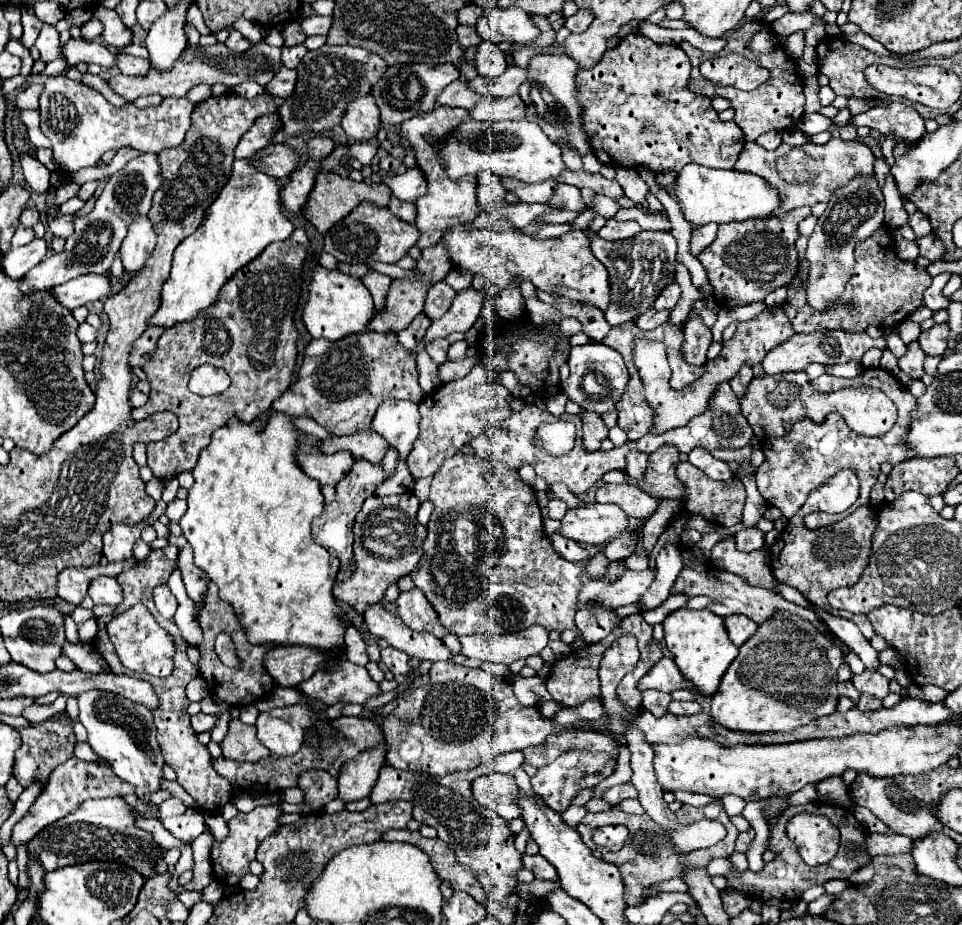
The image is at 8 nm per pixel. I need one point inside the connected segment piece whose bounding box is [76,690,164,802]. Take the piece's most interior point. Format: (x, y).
(124, 735)

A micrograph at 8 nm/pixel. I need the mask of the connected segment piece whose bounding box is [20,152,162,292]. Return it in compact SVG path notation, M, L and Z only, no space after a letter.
M140 154L138 158L130 160L124 170L116 172L110 176L106 182L102 194L96 200L96 206L92 212L84 216L74 216L74 234L66 240L66 248L62 254L52 254L42 260L42 264L34 266L24 280L20 282L22 292L30 290L46 290L54 288L62 282L68 282L80 274L90 274L90 272L108 272L120 246L122 240L126 238L128 226L138 218L146 216L152 204L152 196L162 184L160 176L160 166L156 160L156 154Z

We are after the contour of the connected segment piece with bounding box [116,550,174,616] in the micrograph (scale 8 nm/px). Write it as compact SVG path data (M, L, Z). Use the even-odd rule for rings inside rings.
M152 550L150 556L142 560L136 568L130 568L116 578L124 588L124 602L120 608L144 604L156 616L158 610L152 602L152 588L158 584L166 584L172 570L174 570L174 564L164 556L164 552Z

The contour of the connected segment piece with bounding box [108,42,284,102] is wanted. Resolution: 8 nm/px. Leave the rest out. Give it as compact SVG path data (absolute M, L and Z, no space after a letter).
M258 42L252 44L250 50L246 52L230 52L224 44L214 44L214 46L188 46L182 52L182 62L178 62L178 66L174 66L174 70L166 72L166 74L154 74L154 70L150 70L148 76L124 76L124 74L116 74L108 80L108 86L120 94L122 98L134 102L140 96L150 96L150 94L160 94L162 98L182 98L192 86L196 84L226 84L228 88L234 88L246 80L254 80L258 84L266 84L268 80L272 80L272 76L284 66L282 64L282 48L274 48L268 46L266 42Z

